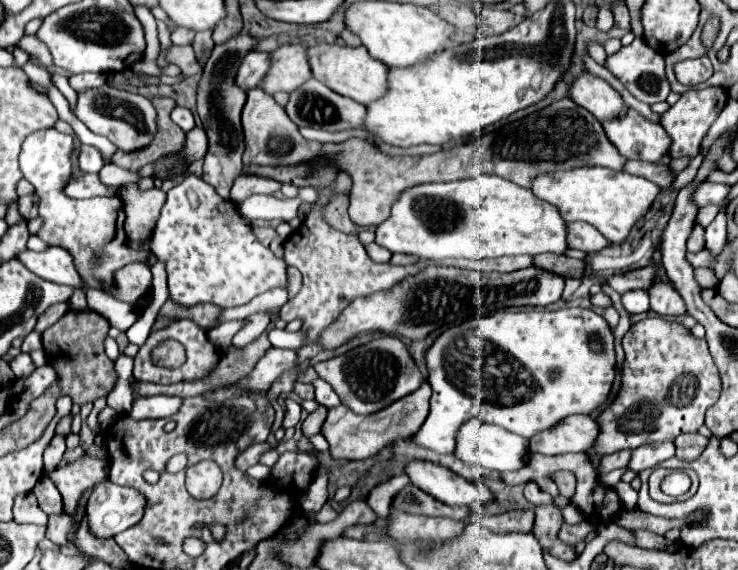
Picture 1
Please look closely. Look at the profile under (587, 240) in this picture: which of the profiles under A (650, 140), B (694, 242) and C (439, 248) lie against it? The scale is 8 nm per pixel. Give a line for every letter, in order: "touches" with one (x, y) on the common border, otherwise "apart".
A: apart
B: apart
C: touches (565, 235)

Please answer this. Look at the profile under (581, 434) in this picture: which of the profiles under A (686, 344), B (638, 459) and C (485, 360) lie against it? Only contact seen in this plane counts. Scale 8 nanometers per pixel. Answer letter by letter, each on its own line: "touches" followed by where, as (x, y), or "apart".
A: touches (598, 432)
B: apart
C: touches (558, 422)

